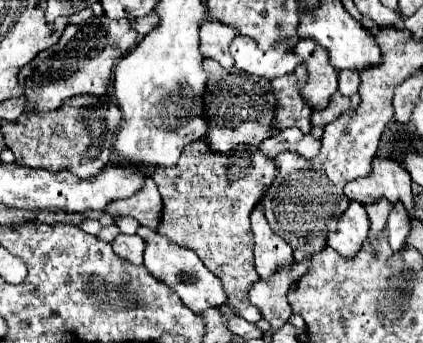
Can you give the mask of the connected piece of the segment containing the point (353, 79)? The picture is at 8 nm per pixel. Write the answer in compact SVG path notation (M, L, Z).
M341 71L339 73L339 93L353 95L359 87L359 73L357 71Z

